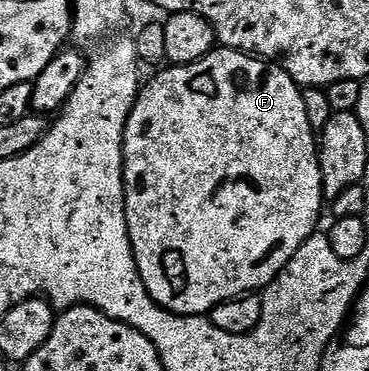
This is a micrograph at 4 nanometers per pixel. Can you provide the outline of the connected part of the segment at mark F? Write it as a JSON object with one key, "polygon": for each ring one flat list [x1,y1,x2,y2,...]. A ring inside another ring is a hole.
{"polygon":[[214,49,210,55,182,67,161,69,153,80,146,82,137,96,125,126,125,212,131,249,147,293,160,307,176,315,208,316,210,309,228,299,260,292,273,282,295,257,298,249,318,230,317,218,321,215,321,157,319,139,307,121,307,105,303,105,303,91,283,68,272,62,245,55,242,51]]}

